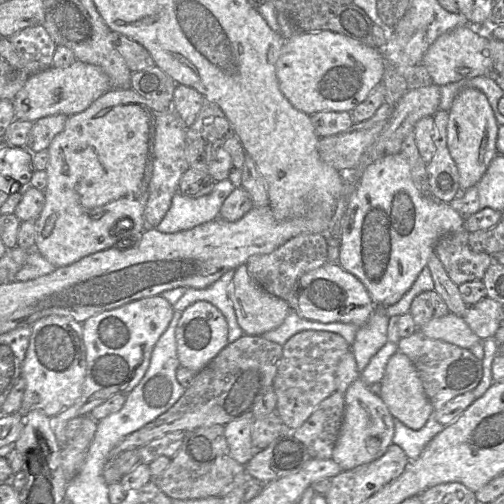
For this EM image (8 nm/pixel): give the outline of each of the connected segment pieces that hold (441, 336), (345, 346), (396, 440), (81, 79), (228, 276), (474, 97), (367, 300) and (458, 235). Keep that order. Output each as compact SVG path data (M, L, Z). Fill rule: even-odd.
M451 312L427 322L418 330L428 338L442 340L465 349L470 349L481 341L462 317Z
M314 330L301 331L283 345L282 357L273 384L277 397L276 412L253 420L252 444L256 450L265 449L283 434L293 433L293 430L299 428L324 399L337 391L336 369L349 348L350 345L341 335Z
M434 415L418 430L408 428L399 420L394 419L392 443L400 446L410 461L415 460L420 456L431 439L443 428L444 426L435 419Z
M75 60L67 68L50 68L29 76L12 100L15 119L36 122L47 116L71 116L86 110L95 100L112 89L109 77L95 65Z
M235 270L225 272L217 281L204 289L188 288L183 296L172 306L174 311L183 312L188 306L197 301L206 301L216 307L228 324L228 343L233 343L244 335L239 326L230 289Z
M465 88L454 98L447 124L447 146L459 173L459 188L466 191L475 186L486 172L492 159L498 154L496 141L499 125L486 95L476 88Z
M330 262L304 274L286 302L301 318L321 323L352 323L359 328L368 322L376 306L358 278L338 263Z
M463 228L442 236L435 245L435 253L447 275L457 286L482 280L493 257L475 252L469 245L469 232Z

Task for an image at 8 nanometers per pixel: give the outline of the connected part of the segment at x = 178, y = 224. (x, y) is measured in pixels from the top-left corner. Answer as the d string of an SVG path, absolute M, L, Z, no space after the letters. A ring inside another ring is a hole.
M228 179L214 183L212 191L199 198L190 198L182 195L179 190L173 195L171 205L162 221L155 227L162 233L176 233L192 229L203 223L219 217L223 202L233 192L235 186Z

